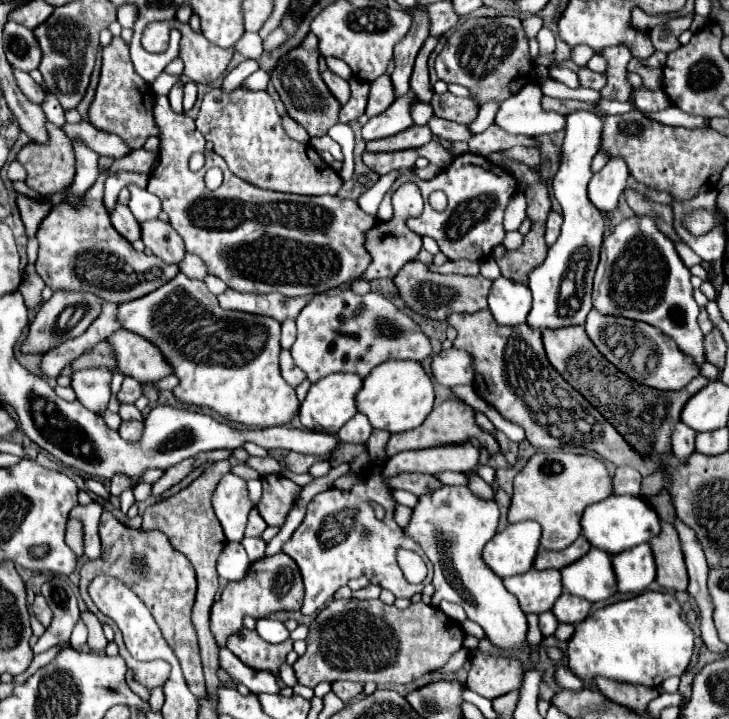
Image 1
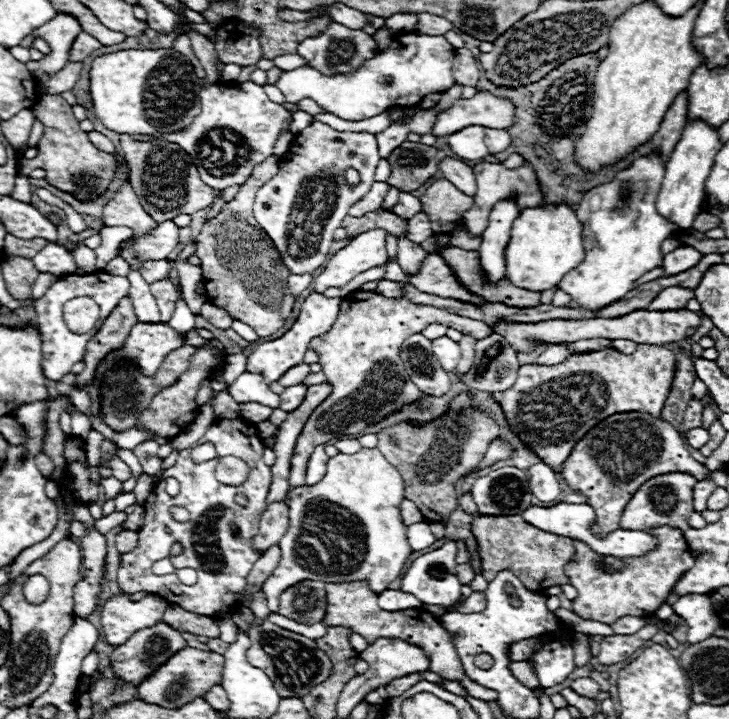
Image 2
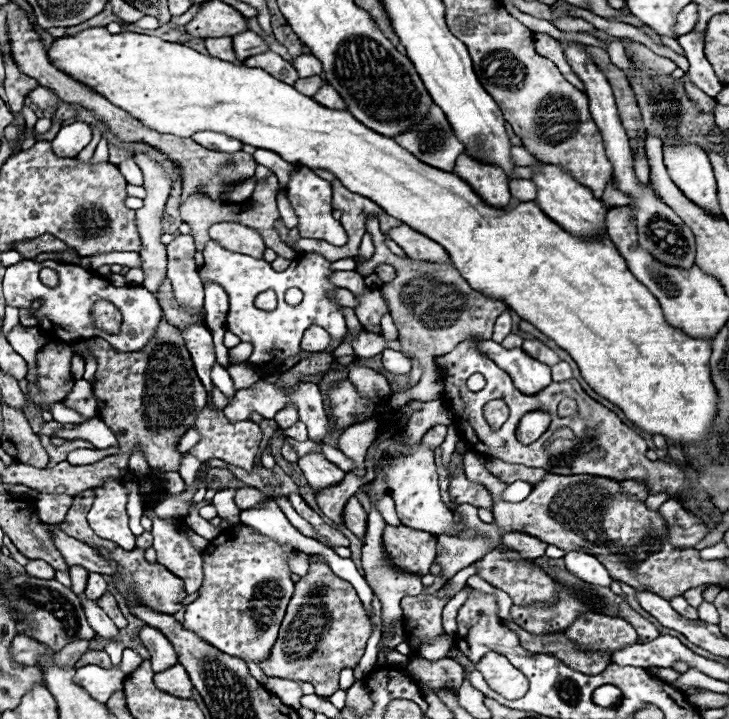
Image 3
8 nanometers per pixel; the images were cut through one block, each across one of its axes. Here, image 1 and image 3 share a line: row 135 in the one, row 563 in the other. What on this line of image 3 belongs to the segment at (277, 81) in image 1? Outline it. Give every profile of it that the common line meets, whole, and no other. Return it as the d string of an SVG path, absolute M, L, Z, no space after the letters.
M308 556L308 560L310 560L310 570L306 576L302 576L294 584L294 594L290 598L276 646L272 650L272 658L268 658L268 662L262 662L260 666L266 674L276 676L276 678L296 678L296 682L312 682L318 696L330 696L338 690L340 670L358 666L358 660L362 658L362 654L366 650L366 642L372 634L372 626L370 626L366 610L364 610L360 598L356 596L352 584L338 578L328 568L328 564L316 562L314 556Z

